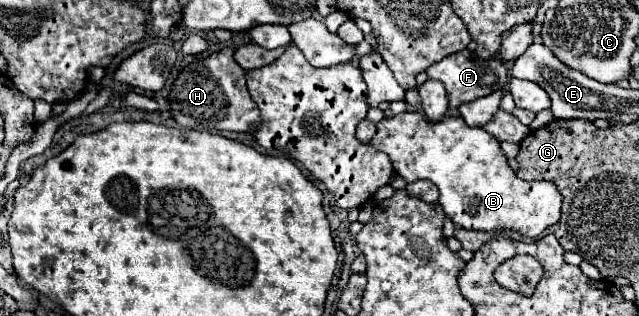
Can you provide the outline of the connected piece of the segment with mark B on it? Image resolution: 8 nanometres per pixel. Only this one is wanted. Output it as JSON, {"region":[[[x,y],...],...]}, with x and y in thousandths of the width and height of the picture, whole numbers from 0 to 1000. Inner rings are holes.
{"region":[[[631,354],[612,380],[596,380],[590,392],[590,424],[581,443],[584,468],[603,481],[618,532],[618,544],[637,576],[653,576],[671,563],[690,608],[687,646],[696,684],[731,728],[809,728],[822,747],[844,747],[853,722],[875,696],[878,614],[865,576],[822,576],[806,557],[797,532],[781,449],[762,424],[756,405],[734,405],[718,367],[700,367],[690,386],[671,386],[656,354]]]}

